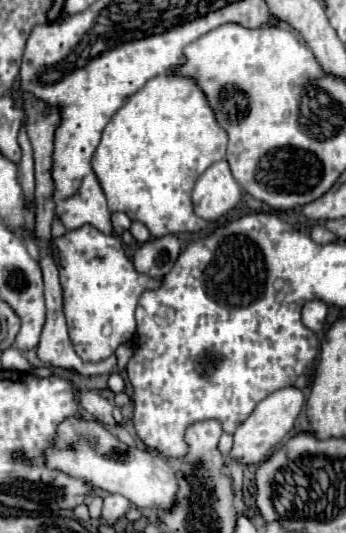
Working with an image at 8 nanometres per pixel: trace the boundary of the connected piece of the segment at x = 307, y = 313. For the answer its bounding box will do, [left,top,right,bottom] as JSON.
[302,300,326,332]

